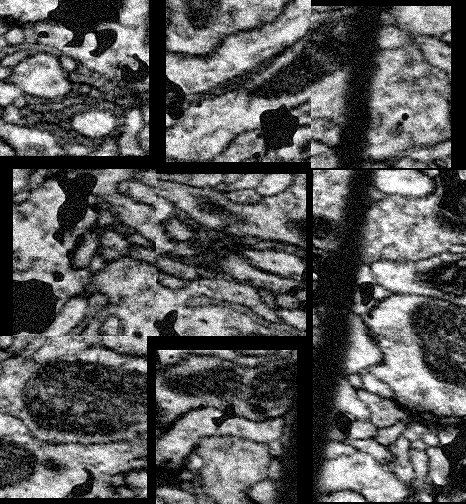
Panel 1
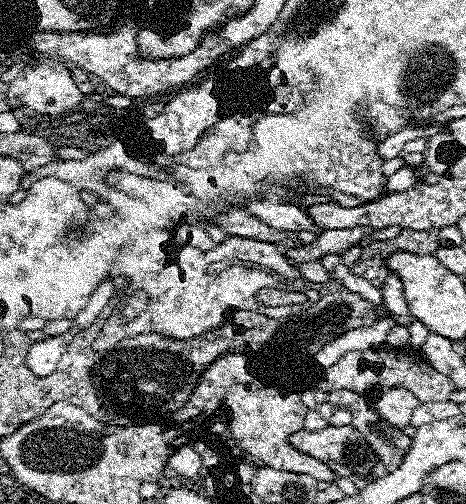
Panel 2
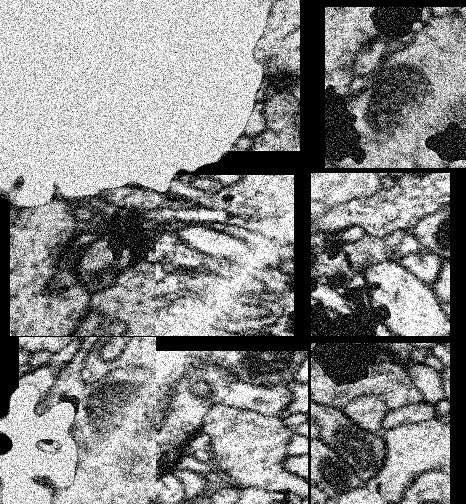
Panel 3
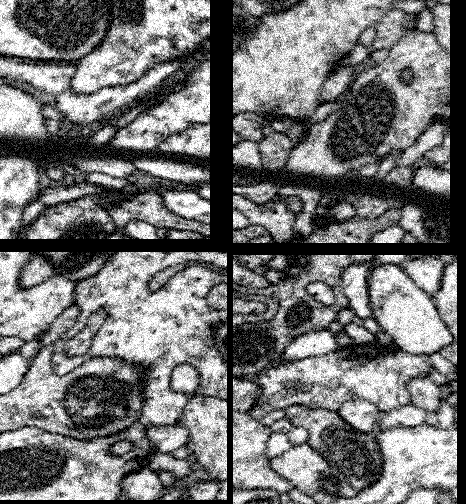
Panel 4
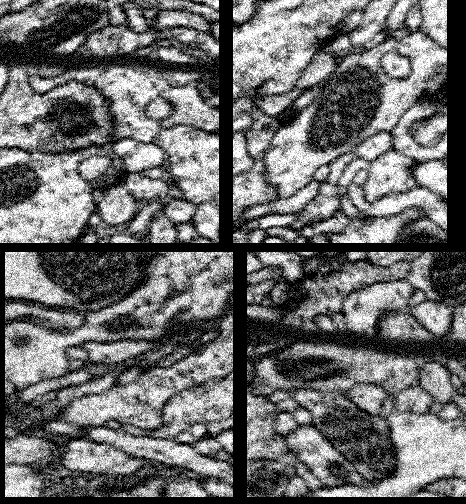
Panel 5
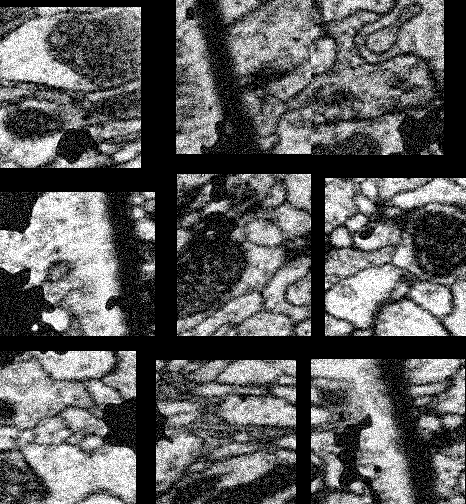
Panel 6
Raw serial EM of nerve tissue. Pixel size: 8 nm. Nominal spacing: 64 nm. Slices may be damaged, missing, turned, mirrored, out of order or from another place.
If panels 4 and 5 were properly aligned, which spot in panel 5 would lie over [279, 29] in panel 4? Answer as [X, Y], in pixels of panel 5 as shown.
[269, 9]

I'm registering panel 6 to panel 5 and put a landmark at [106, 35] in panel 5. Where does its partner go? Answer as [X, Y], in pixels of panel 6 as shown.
[322, 493]

